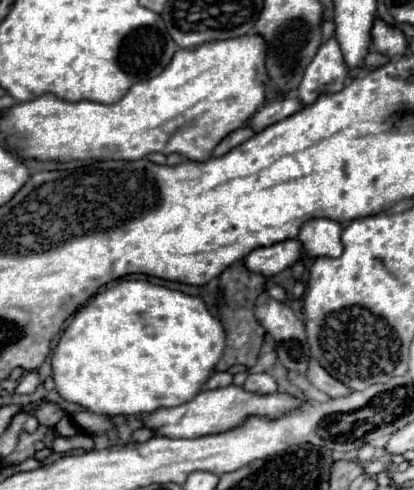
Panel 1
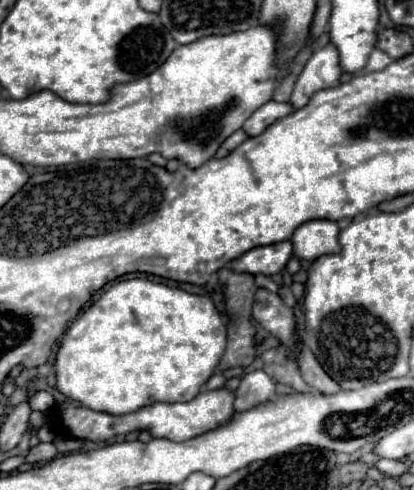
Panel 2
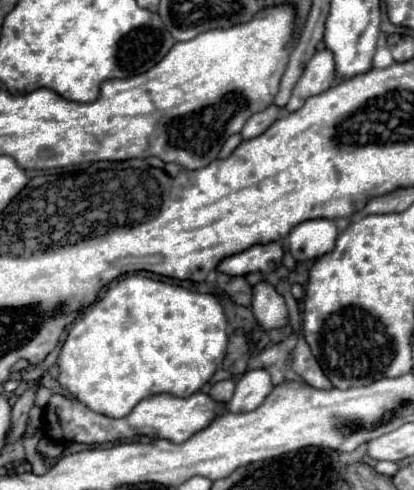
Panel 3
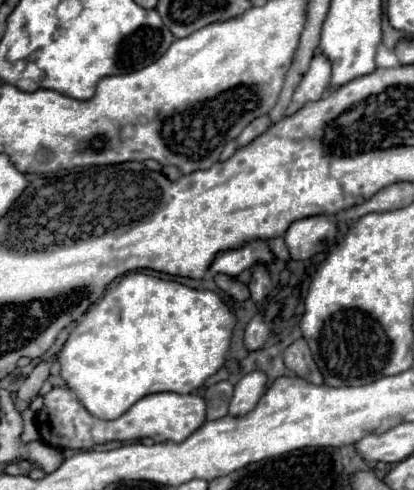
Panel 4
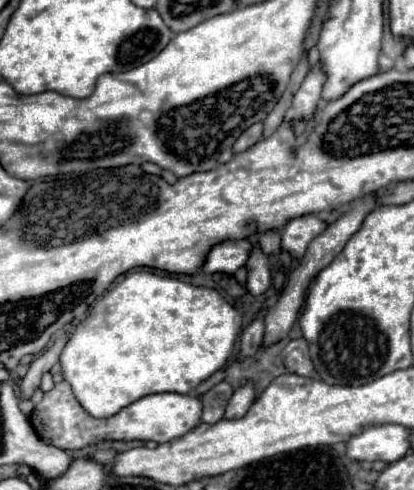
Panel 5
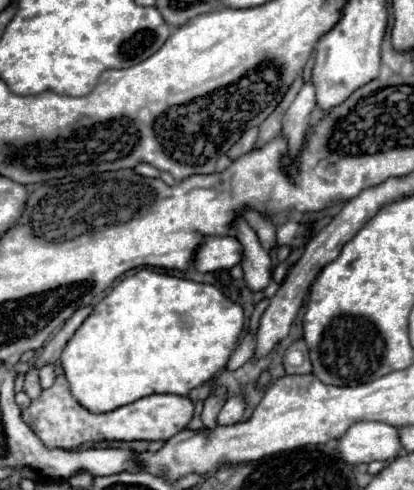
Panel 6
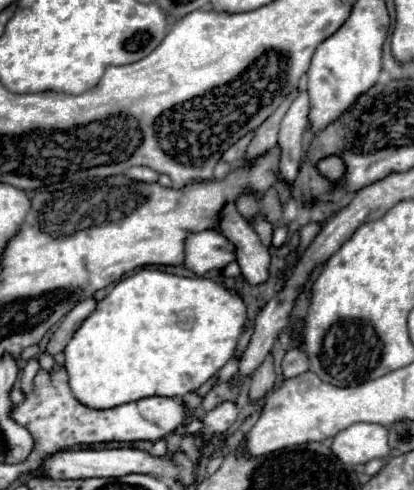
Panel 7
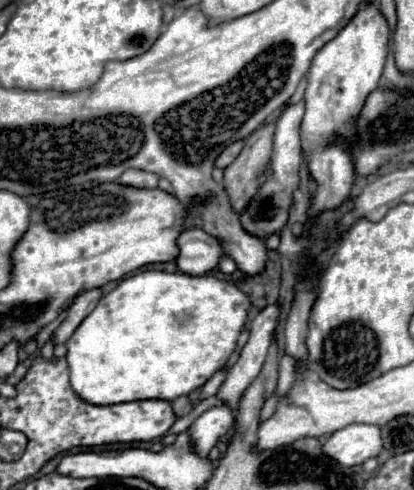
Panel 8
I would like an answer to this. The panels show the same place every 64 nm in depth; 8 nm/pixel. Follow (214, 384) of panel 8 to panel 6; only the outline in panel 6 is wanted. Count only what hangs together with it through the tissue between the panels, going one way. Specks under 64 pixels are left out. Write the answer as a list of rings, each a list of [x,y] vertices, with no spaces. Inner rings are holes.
[[[246,334],[246,336],[240,340],[238,348],[234,350],[234,354],[230,356],[230,360],[228,360],[228,364],[226,364],[226,370],[228,370],[228,372],[234,372],[234,370],[238,370],[244,362],[248,362],[248,360],[252,358],[252,354],[254,354],[254,346],[256,346],[254,334]]]

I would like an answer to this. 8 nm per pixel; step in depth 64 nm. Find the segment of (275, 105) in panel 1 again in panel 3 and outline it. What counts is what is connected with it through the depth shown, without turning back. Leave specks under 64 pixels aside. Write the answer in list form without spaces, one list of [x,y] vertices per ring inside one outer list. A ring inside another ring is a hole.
[[[270,106],[270,108],[266,108],[264,112],[258,112],[256,116],[252,116],[250,120],[248,120],[248,124],[244,124],[244,128],[242,128],[242,140],[250,140],[250,138],[256,138],[256,136],[260,136],[276,118],[280,118],[280,114],[282,114],[284,110],[282,108],[276,108],[276,106]]]

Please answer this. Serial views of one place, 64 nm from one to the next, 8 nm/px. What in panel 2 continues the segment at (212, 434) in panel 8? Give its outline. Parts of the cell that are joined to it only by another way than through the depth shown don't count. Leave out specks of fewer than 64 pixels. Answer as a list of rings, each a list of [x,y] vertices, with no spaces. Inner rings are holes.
[[[254,370],[242,376],[242,382],[234,394],[234,410],[242,412],[270,400],[276,394],[276,384],[264,370]]]

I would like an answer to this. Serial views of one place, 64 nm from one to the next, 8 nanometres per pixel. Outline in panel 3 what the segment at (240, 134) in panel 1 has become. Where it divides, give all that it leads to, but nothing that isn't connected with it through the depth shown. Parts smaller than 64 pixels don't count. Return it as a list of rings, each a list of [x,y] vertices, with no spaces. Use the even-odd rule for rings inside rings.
[[[236,134],[228,138],[222,145],[220,150],[219,158],[225,159],[232,154],[236,147],[242,142],[240,134]]]

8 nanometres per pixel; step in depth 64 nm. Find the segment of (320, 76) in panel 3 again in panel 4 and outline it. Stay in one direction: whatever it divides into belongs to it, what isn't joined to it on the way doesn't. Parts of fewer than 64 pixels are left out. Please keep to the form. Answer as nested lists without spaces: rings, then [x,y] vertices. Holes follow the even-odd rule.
[[[318,54],[312,58],[312,64],[310,64],[308,72],[304,74],[304,80],[298,84],[298,88],[292,96],[292,102],[286,110],[286,116],[296,114],[306,104],[320,100],[326,94],[328,84],[330,84],[330,64],[324,54]]]

